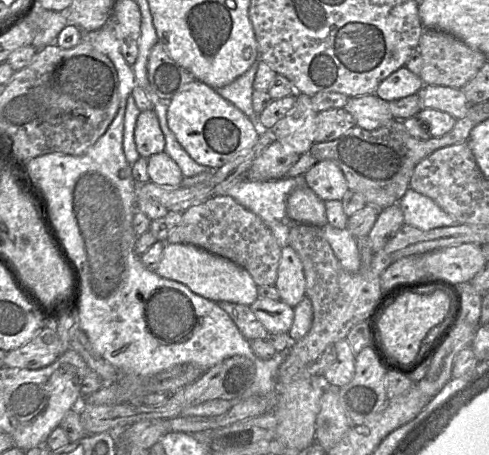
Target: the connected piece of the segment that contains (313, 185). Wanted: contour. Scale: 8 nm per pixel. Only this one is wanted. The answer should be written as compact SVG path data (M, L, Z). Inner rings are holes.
M323 160L304 174L304 181L321 200L342 200L348 191L347 180L340 167L332 160Z

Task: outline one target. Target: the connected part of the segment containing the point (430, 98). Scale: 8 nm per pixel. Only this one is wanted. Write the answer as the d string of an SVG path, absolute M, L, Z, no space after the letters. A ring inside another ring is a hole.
M424 85L417 92L421 108L446 112L456 119L464 118L470 108L463 91L459 88L439 85Z

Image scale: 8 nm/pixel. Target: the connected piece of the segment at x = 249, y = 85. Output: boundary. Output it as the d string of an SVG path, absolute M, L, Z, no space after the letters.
M260 60L255 61L246 72L237 77L233 82L215 90L221 97L241 110L249 118L259 134L259 127L264 126L260 123L258 115L252 107L253 82L258 69L258 61Z

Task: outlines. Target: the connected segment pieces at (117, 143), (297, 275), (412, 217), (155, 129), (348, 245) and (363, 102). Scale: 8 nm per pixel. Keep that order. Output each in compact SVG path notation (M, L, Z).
M127 101L119 102L119 109L114 120L109 125L106 132L93 144L83 155L72 156L62 153L49 153L42 156L37 156L26 162L22 162L22 174L27 183L34 188L46 201L49 206L51 220L59 233L59 236L64 243L69 255L76 263L81 276L81 294L79 307L75 313L77 325L87 335L90 343L97 353L108 363L113 365L119 372L125 376L152 376L161 371L170 369L176 365L184 363L193 363L199 366L204 372L215 366L222 360L240 355L250 359L255 365L255 376L249 388L241 395L240 398L232 400L214 399L208 400L201 404L189 407L183 412L190 416L217 416L229 411L240 399L253 395L268 394L277 390L277 372L279 366L286 360L287 352L276 352L269 360L259 358L252 350L250 341L246 339L231 317L214 301L206 299L192 292L184 284L175 280L170 280L159 276L156 272L148 270L141 262L140 257L135 253L135 244L137 236L133 229L133 218L137 210L135 187L136 181L131 174L131 165L127 162L123 151L123 134L124 134L124 118Z
M290 246L281 250L274 286L279 292L280 299L292 308L306 296L303 266L298 255Z
M409 188L398 202L406 225L429 231L458 222L431 198Z
M154 110L141 111L134 130L136 149L140 157L148 158L165 152L165 138Z
M327 223L321 227L321 231L341 266L349 273L358 272L361 268L360 253L356 238L349 230L338 229Z
M375 94L349 97L344 109L352 115L356 126L366 130L377 129L394 119L389 102Z

